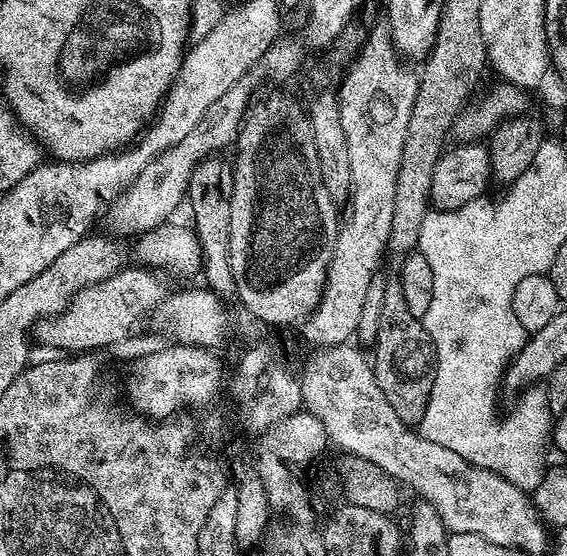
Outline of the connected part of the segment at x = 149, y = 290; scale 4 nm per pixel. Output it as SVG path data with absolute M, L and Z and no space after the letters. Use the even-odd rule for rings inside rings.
M142 265L134 266L124 266L105 281L82 287L71 298L70 305L62 313L40 318L33 328L34 342L44 347L61 349L64 353L99 353L102 347L113 349L121 341L125 341L129 336L136 334L140 330L139 326L142 325L143 318L146 315L150 316L155 308L163 302L165 290L163 291L162 281L158 279L160 276L154 270Z

